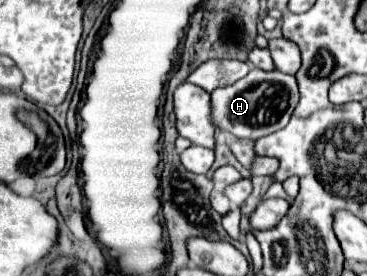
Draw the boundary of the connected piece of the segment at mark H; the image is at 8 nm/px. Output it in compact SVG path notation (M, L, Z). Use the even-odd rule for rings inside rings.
M253 68L245 78L237 80L231 86L217 88L211 94L213 122L219 128L235 134L237 138L249 138L249 140L259 140L267 134L285 128L297 102L299 102L299 90L295 76L277 70L265 72L259 68Z

